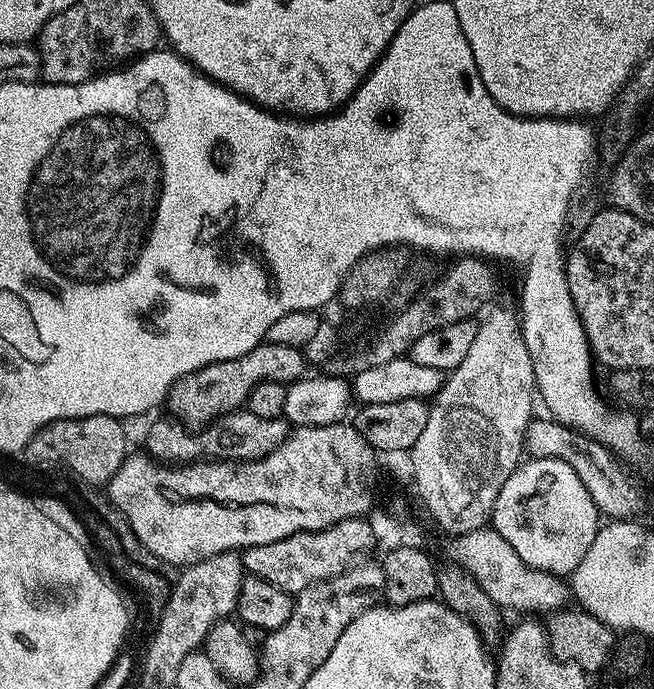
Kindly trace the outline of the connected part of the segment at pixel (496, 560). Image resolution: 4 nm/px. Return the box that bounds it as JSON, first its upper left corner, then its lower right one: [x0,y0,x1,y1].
[452,526,570,614]

